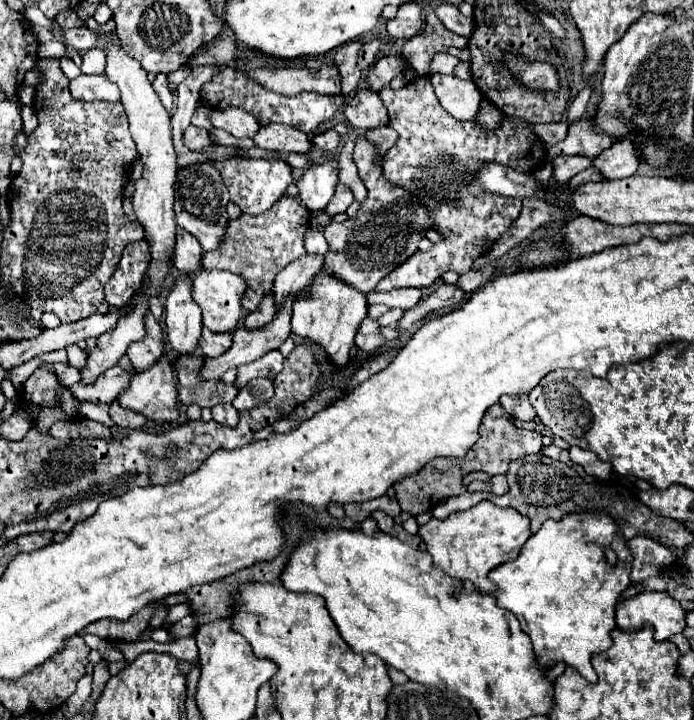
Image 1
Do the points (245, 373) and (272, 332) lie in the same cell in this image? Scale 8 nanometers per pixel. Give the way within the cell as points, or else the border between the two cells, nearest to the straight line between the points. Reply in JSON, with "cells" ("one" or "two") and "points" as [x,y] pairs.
{"cells":"two","points":[[237,368],[260,359],[269,351],[279,350]]}

